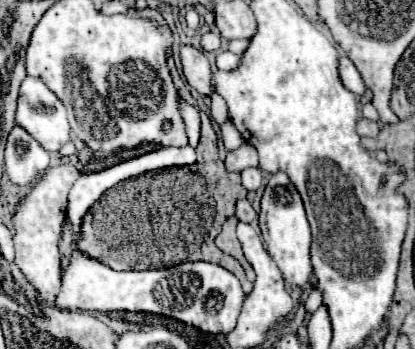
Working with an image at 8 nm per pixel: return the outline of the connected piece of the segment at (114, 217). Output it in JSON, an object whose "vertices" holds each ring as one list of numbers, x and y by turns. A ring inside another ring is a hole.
{"vertices":[[200,112,200,116,202,116,202,132,196,148,198,162,194,166,156,170,116,184,114,188,106,190,102,198,86,212,78,234,72,230,70,220,68,218,64,220,60,234,62,272,66,272,74,250,84,252,86,256,106,264,112,270,152,270,152,268,170,268,190,260,204,260,230,270,242,282,244,292,250,294,254,282,254,270,242,254,240,242,236,238,238,218,232,216,238,196,246,198,246,188,240,184,240,174,228,174,224,162,218,158,216,134,212,130,210,116,206,112],[164,194,172,198,168,202,184,204,184,208,194,210,166,210,166,200,160,200,160,196,164,198]]}

